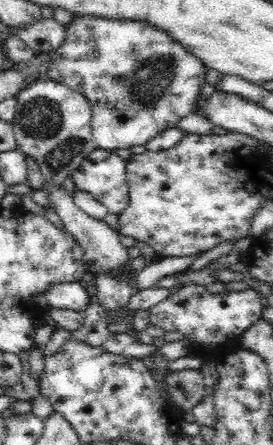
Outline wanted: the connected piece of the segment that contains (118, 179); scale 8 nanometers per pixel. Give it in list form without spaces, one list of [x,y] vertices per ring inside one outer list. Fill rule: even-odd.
[[[95,149],[70,173],[76,190],[98,200],[111,214],[121,214],[130,203],[125,160],[114,151]]]

